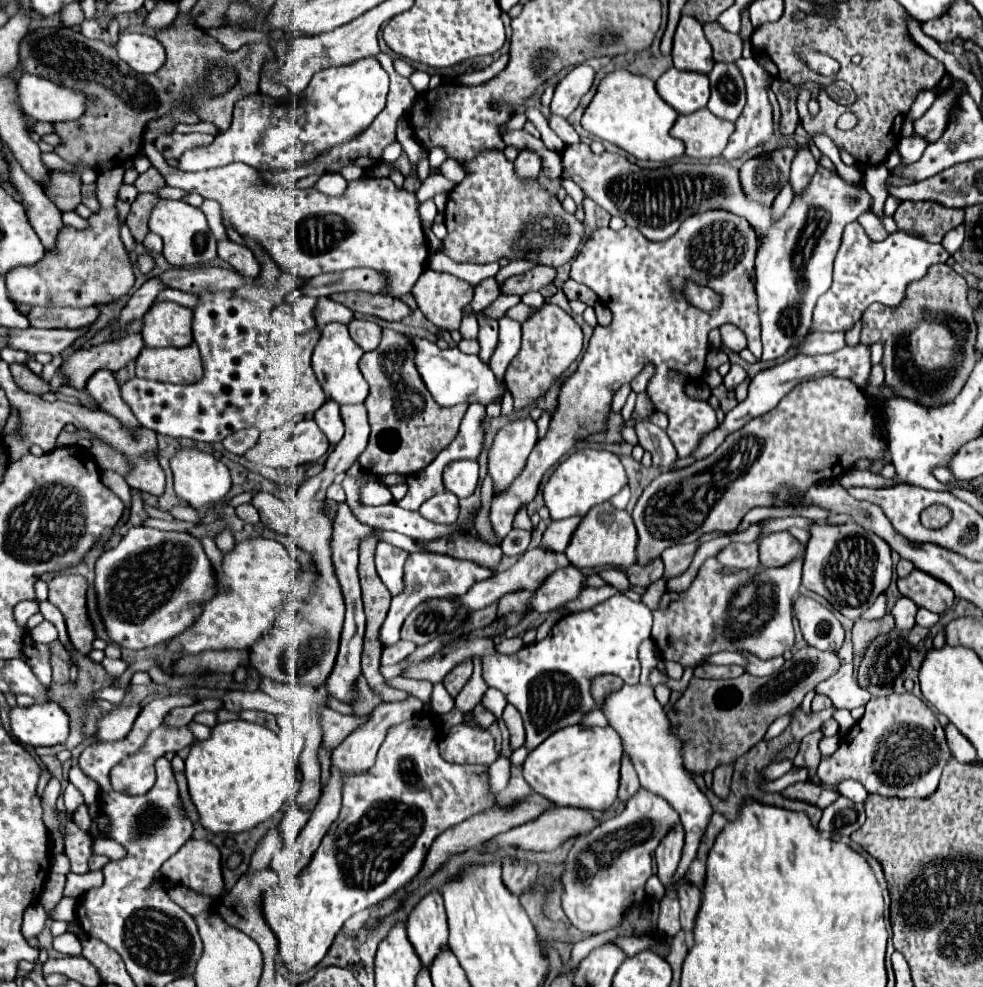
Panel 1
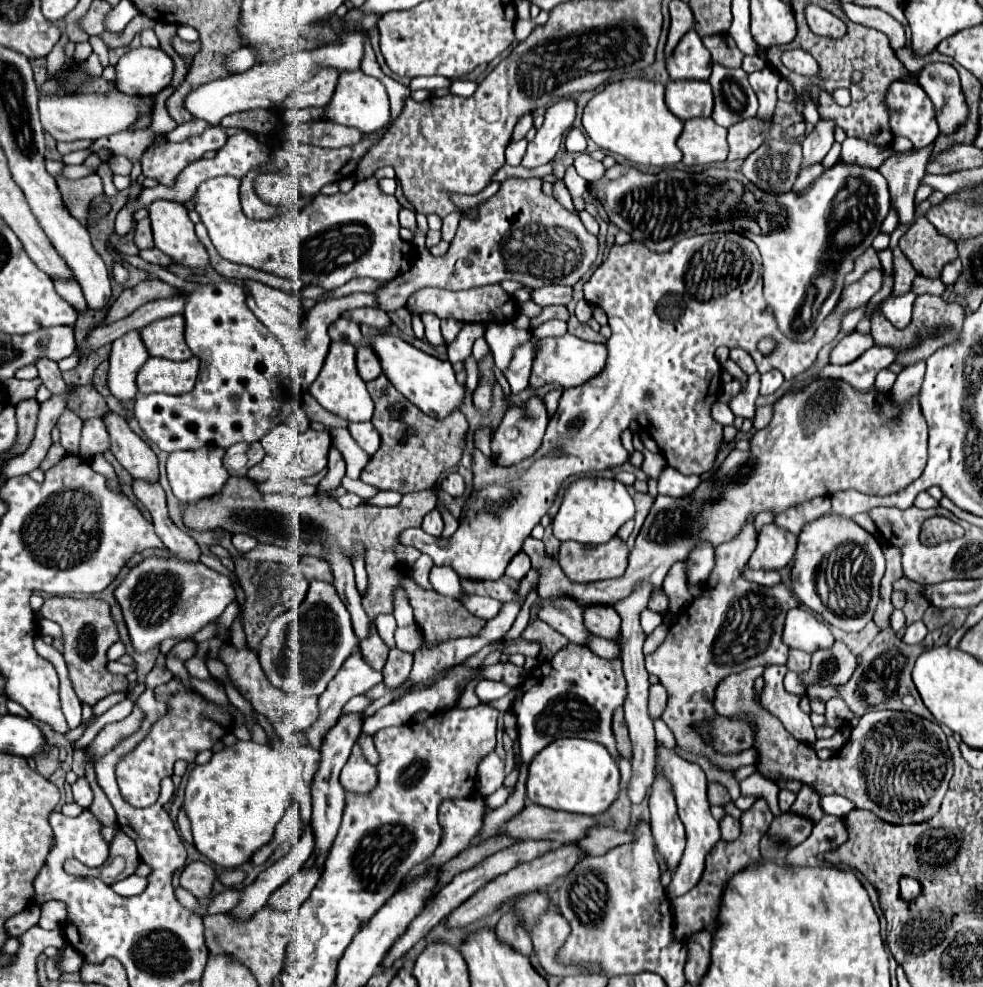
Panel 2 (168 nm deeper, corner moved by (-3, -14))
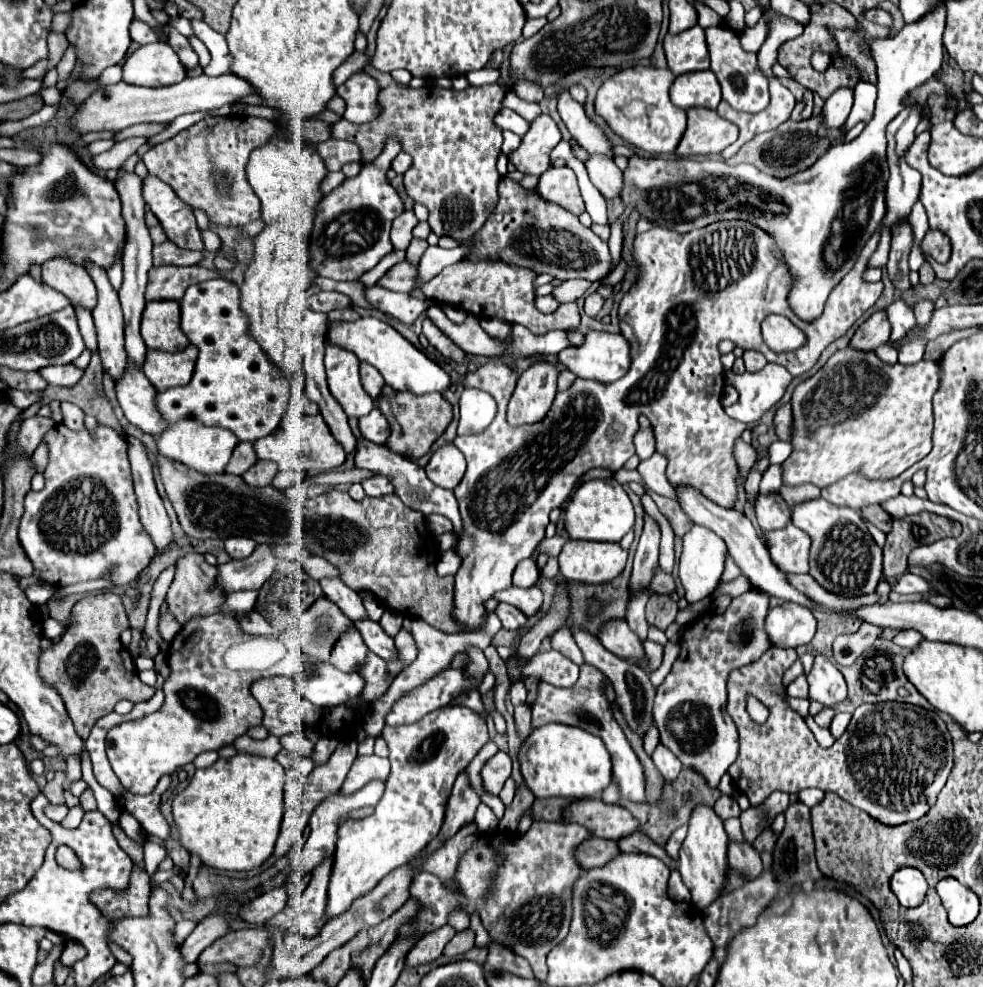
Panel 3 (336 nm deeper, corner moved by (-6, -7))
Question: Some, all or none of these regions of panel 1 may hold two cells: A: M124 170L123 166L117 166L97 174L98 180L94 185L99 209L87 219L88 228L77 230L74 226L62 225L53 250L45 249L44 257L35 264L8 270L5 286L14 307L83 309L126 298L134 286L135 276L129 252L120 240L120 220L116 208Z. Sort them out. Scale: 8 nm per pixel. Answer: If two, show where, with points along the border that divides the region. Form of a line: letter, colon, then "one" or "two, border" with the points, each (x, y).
A: one

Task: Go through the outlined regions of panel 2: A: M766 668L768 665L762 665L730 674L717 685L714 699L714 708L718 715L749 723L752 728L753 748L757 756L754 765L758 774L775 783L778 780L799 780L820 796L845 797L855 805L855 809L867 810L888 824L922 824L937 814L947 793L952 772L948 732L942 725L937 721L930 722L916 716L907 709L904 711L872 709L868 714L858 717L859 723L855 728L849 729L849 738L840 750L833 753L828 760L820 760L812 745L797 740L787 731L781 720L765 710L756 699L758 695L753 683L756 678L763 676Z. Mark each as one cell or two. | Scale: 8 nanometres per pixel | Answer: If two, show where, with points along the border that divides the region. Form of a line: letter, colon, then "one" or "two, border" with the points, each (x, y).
A: one

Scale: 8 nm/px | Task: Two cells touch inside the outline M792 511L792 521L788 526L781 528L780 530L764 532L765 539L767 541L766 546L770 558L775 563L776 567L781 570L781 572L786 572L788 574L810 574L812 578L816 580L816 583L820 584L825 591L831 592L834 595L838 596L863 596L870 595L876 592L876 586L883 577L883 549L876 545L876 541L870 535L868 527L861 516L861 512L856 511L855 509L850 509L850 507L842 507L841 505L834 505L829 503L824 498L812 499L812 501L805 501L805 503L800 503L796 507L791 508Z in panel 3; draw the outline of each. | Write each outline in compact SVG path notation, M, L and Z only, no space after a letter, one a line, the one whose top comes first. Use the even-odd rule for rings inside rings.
M824 498L805 501L791 508L791 511L791 524L804 531L811 539L808 574L816 580L816 583L825 591L838 596L863 596L876 592L876 586L883 577L883 549L876 545L876 541L870 535L861 512L850 507L834 505Z
M794 524L764 532L770 558L781 572L808 574L811 539Z

